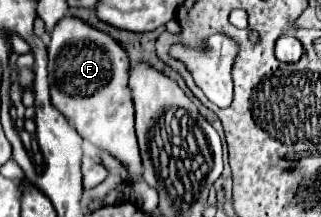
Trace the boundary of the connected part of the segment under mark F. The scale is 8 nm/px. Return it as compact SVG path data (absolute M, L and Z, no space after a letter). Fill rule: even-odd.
M63 17L53 31L49 33L49 43L47 43L47 55L49 55L49 89L51 89L51 103L55 109L59 109L77 129L77 133L89 141L91 145L109 151L111 155L117 155L129 171L133 171L131 183L137 183L141 179L141 159L139 159L139 147L137 147L137 137L135 137L135 109L133 109L133 99L129 91L129 55L123 49L123 45L113 39L111 35L91 27L79 17Z

